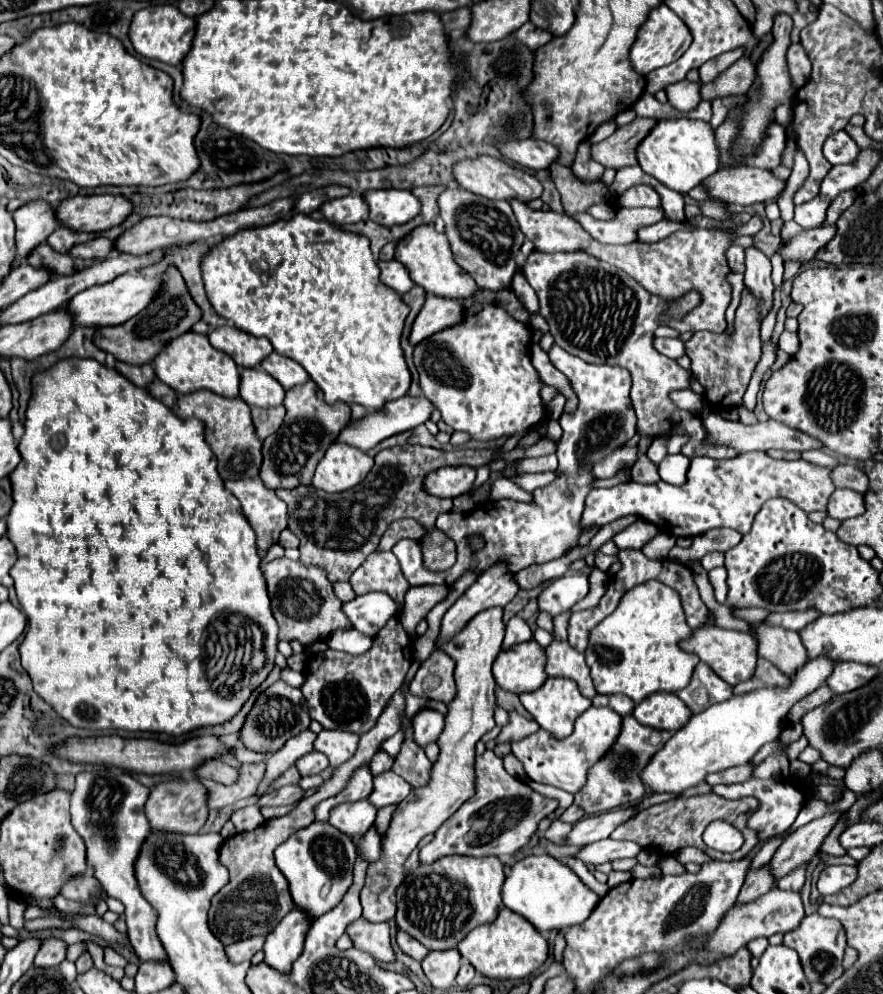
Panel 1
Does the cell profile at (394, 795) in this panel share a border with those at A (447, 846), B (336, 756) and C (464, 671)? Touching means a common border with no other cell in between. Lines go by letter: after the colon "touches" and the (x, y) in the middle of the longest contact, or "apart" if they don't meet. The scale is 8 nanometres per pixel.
A: apart
B: apart
C: touches (406, 796)

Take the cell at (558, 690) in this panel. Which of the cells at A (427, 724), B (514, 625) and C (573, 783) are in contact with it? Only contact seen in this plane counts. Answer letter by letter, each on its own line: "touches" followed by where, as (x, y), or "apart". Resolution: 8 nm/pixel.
A: apart
B: apart
C: touches (572, 730)

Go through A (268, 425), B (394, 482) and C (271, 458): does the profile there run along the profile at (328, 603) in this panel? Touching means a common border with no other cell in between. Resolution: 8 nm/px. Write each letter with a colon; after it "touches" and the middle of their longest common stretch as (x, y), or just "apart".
A: apart
B: touches (318, 567)
C: apart

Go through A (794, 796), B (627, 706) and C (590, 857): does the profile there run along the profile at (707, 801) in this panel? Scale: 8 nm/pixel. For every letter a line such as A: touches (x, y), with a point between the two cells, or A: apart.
A: touches (753, 813)
B: apart
C: touches (626, 840)

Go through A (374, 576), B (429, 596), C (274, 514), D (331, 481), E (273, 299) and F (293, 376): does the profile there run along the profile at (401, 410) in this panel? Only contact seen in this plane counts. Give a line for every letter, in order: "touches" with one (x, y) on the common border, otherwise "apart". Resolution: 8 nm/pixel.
A: apart
B: apart
C: apart
D: touches (352, 445)
E: touches (386, 402)
F: apart

